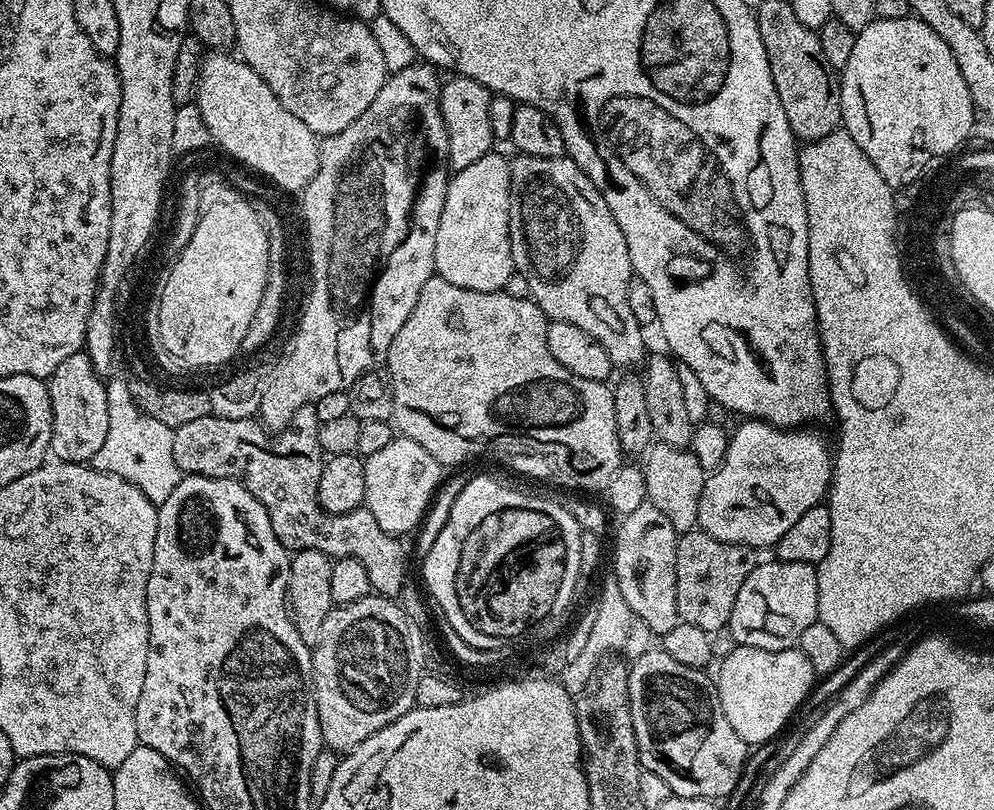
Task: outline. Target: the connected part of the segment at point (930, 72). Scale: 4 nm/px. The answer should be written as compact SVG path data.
M911 14L906 18L875 19L870 22L870 26L866 26L861 32L857 32L854 51L850 54L850 62L846 62L846 66L839 73L838 79L840 82L840 101L842 102L840 119L843 131L848 132L850 138L854 138L854 142L858 142L858 146L862 146L862 154L866 154L866 158L870 158L870 162L874 162L874 170L878 170L878 174L882 174L882 178L894 190L903 188L909 182L906 178L906 166L898 160L898 152L928 150L928 159L935 156L948 158L948 155L971 134L972 123L978 120L976 107L970 98L970 89L966 87L966 81L962 79L962 73L958 71L958 62L954 62L954 54L950 54L950 46L946 46L946 42L942 42L942 38L938 38L938 34L934 34L934 30L930 30L930 26L926 26L926 22L917 20Z

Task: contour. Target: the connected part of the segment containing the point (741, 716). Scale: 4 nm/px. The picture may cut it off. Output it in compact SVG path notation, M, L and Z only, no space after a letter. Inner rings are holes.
M738 646L730 654L726 654L724 660L719 661L720 673L715 673L714 683L716 685L716 693L722 702L722 714L726 714L726 722L730 722L730 726L734 726L734 734L738 734L738 738L742 738L750 746L759 746L773 739L785 731L786 725L796 715L801 704L805 703L808 693L814 687L814 673L810 662L806 658L806 654L800 652L799 647L787 648L786 650L758 650L754 646Z

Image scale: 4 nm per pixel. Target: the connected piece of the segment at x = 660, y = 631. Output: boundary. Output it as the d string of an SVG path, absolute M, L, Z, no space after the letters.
M647 502L638 506L638 510L623 516L619 523L616 545L612 548L612 568L616 571L613 573L618 582L618 590L622 590L622 598L626 598L626 606L630 606L630 610L634 610L634 614L638 614L642 622L646 622L653 637L663 638L666 634L670 634L670 630L674 630L676 624L681 623L678 614L678 578L676 577L678 533L674 530L674 526L670 526L666 514L662 514L658 506Z

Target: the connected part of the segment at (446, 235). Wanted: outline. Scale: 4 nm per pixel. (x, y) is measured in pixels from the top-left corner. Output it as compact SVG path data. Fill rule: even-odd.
M488 152L449 179L442 218L438 222L434 242L435 275L466 290L501 291L514 273L510 250L512 165L509 157L499 156L498 152Z

